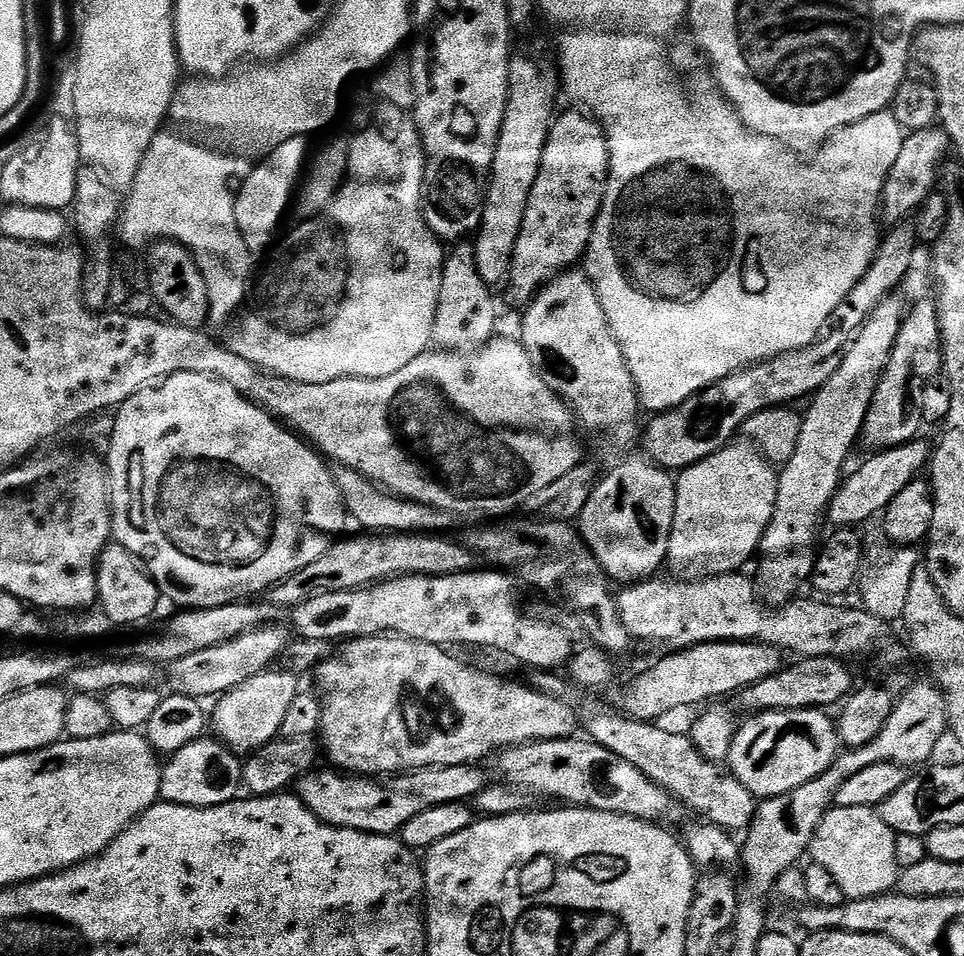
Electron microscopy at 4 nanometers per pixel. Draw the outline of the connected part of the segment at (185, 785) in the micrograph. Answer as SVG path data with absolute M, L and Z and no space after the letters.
M201 738L182 746L167 757L162 768L160 800L166 804L181 804L191 808L213 808L237 799L242 788L242 760L219 739Z

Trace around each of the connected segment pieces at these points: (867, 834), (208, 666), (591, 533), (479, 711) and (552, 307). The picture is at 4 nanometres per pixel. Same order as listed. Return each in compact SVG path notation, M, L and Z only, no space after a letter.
M866 806L831 807L812 839L811 863L825 868L838 882L848 900L887 896L900 877L898 854L894 854L898 833L882 822L876 808Z
M276 627L252 628L230 642L222 642L218 646L210 646L210 650L198 650L194 654L186 654L186 658L178 658L166 668L168 680L172 683L171 691L181 696L219 698L225 692L242 686L246 678L269 671L275 665L272 663L275 660L277 663L290 648L289 629Z
M647 459L641 460L624 460L621 464L616 464L608 473L599 477L596 489L590 494L590 502L586 502L586 506L580 511L578 521L578 535L583 540L593 558L600 563L600 569L608 577L609 581L620 583L620 586L629 584L638 584L642 580L653 579L657 575L659 568L665 567L668 559L668 547L670 546L670 530L674 526L674 506L676 505L676 482L671 471L658 468L655 464Z
M381 634L357 636L341 648L344 649L323 660L314 672L324 706L318 740L323 755L325 752L332 763L329 765L341 773L380 778L385 774L403 774L417 768L475 765L491 752L499 754L505 748L516 748L519 744L567 740L577 735L578 713L575 708L566 706L566 702L535 692L523 683L511 684L508 680L487 676L455 660L448 653L451 651L441 645L406 640L395 634Z
M587 271L561 272L540 289L536 299L523 312L524 321L520 324L518 339L530 354L542 382L546 382L546 386L550 386L550 390L571 408L577 425L583 431L585 428L596 436L609 436L624 444L630 443L635 436L637 439L642 424L640 395L636 392L636 383L622 354L622 346L616 341L614 330L606 318L606 310L602 310L602 302L598 302L598 290L594 290Z

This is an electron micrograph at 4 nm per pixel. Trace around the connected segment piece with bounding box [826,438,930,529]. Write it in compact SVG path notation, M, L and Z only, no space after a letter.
M917 438L901 444L898 448L885 448L872 454L872 457L853 474L841 483L840 489L834 494L826 513L826 520L832 523L833 529L856 528L867 520L879 517L921 475L920 472L929 467L930 444L924 438Z

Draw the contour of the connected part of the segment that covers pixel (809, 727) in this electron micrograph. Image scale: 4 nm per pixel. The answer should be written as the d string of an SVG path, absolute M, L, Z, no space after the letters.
M803 708L802 710L790 710L789 712L757 712L747 717L748 721L741 723L737 727L734 734L734 742L730 746L730 754L726 761L726 767L732 773L734 778L738 778L738 782L742 782L742 786L746 786L746 790L750 790L750 794L760 800L769 800L772 796L781 796L790 790L798 790L798 786L802 786L806 782L810 782L814 778L818 778L828 767L836 760L842 751L840 736L836 733L836 720L828 717L827 711L819 708Z

